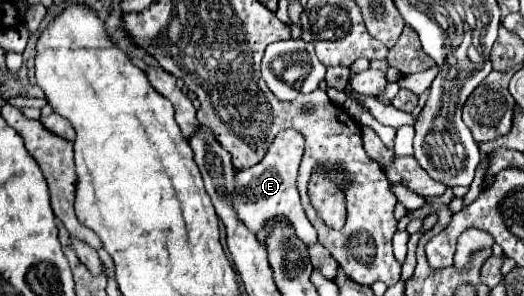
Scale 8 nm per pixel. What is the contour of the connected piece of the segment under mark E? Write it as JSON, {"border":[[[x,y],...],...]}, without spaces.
{"border":[[[283,130],[275,136],[275,140],[271,142],[265,158],[243,172],[237,172],[237,188],[235,188],[235,210],[241,222],[247,224],[247,228],[251,228],[255,234],[263,228],[263,224],[277,216],[277,214],[285,214],[287,218],[291,218],[297,236],[305,242],[305,244],[313,244],[317,242],[317,230],[311,226],[309,218],[305,216],[305,210],[301,206],[299,200],[299,192],[297,192],[297,170],[301,164],[301,156],[303,156],[303,146],[305,146],[305,138],[301,132],[295,130]]]}

